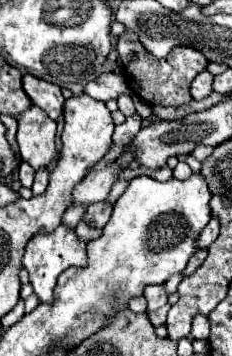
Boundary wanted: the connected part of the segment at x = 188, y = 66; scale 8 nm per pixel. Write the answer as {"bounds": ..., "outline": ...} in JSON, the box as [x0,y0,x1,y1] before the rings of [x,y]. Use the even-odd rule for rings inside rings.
{"bounds":[118,29,208,107],"outline":[[[126,29],[118,37],[118,53],[120,53],[120,59],[122,59],[124,71],[126,71],[128,79],[130,79],[132,91],[148,105],[182,107],[182,105],[190,103],[190,99],[192,99],[190,83],[208,65],[206,57],[198,49],[194,49],[194,47],[174,47],[172,53],[166,59],[154,59],[142,47],[138,35],[134,35],[134,31],[130,31],[130,29]]]}

